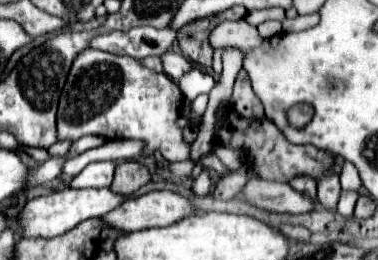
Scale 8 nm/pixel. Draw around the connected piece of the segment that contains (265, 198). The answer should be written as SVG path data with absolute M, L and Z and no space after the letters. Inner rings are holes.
M255 178L253 182L247 182L241 196L247 202L255 204L257 208L263 208L269 212L303 214L303 212L317 210L321 206L321 202L317 198L297 192L289 184L263 180L263 178Z

